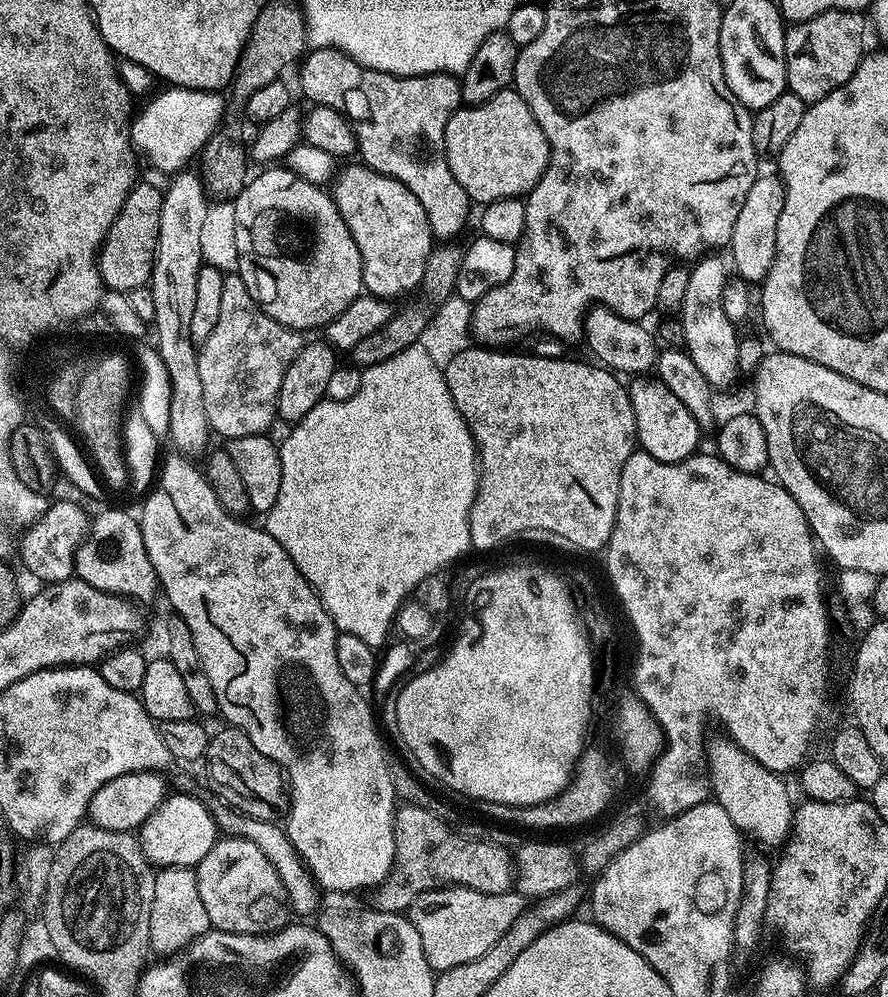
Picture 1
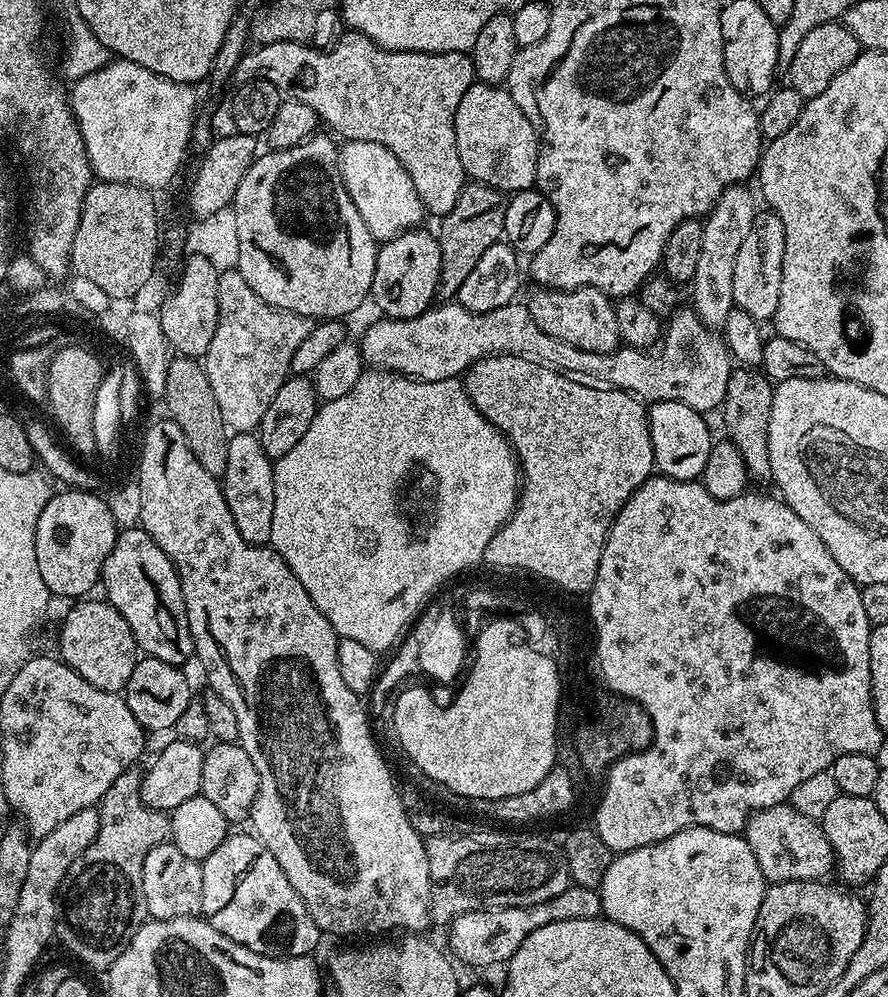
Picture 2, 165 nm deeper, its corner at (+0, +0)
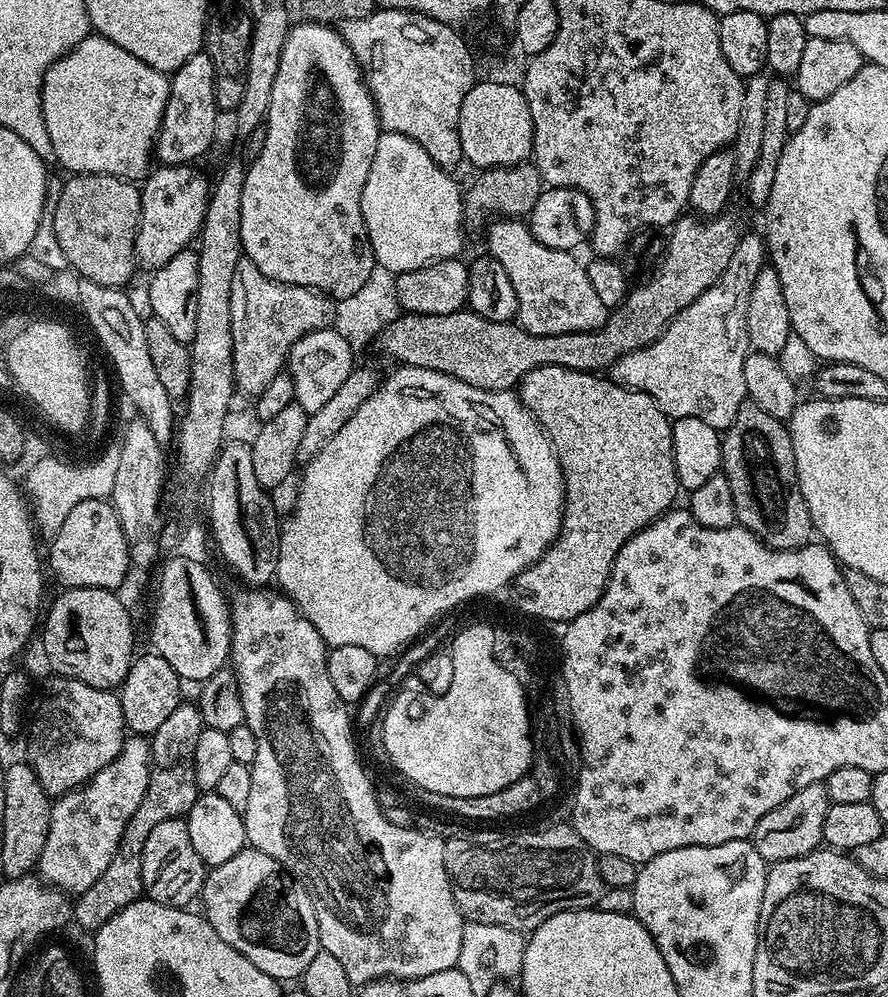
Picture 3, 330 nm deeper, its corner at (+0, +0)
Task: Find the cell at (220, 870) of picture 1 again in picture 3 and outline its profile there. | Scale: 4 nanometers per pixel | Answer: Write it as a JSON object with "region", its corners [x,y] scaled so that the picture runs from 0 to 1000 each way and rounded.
{"region":[[[276,850],[259,865],[242,868],[231,878],[229,903],[229,918],[245,941],[313,984],[341,980],[354,957],[363,954],[356,914],[347,894],[304,857],[295,857],[289,851]]]}

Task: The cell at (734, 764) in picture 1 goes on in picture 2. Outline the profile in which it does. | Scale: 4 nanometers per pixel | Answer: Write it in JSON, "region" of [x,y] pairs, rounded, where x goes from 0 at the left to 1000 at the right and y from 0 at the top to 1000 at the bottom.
{"region":[[[891,805],[873,806],[849,814],[842,819],[836,836],[841,843],[861,884],[880,883],[922,883],[939,871],[939,856],[930,841],[927,829],[920,823],[899,816]]]}

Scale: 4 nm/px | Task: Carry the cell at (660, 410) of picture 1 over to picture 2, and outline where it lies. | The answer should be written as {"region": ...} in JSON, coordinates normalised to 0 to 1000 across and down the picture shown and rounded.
{"region":[[[773,403],[731,404],[727,412],[734,454],[739,460],[738,472],[760,481],[787,482],[792,478],[795,459],[800,459],[804,444],[804,436],[793,422],[796,421],[794,414],[773,407]]]}

